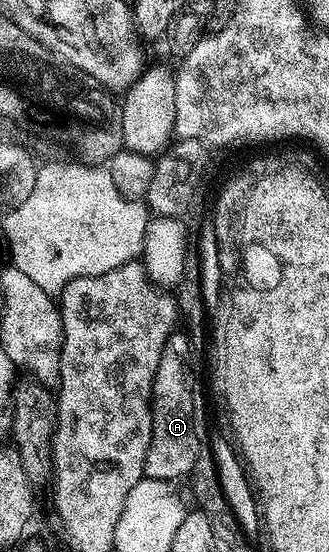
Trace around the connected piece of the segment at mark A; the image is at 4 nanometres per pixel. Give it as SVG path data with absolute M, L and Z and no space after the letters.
M185 331L170 333L168 342L160 354L160 366L156 366L154 385L150 395L152 414L152 438L148 442L148 454L144 458L143 477L148 480L169 480L189 477L198 457L203 455L206 428L206 396L202 393L202 380L194 369L190 357L192 343Z

